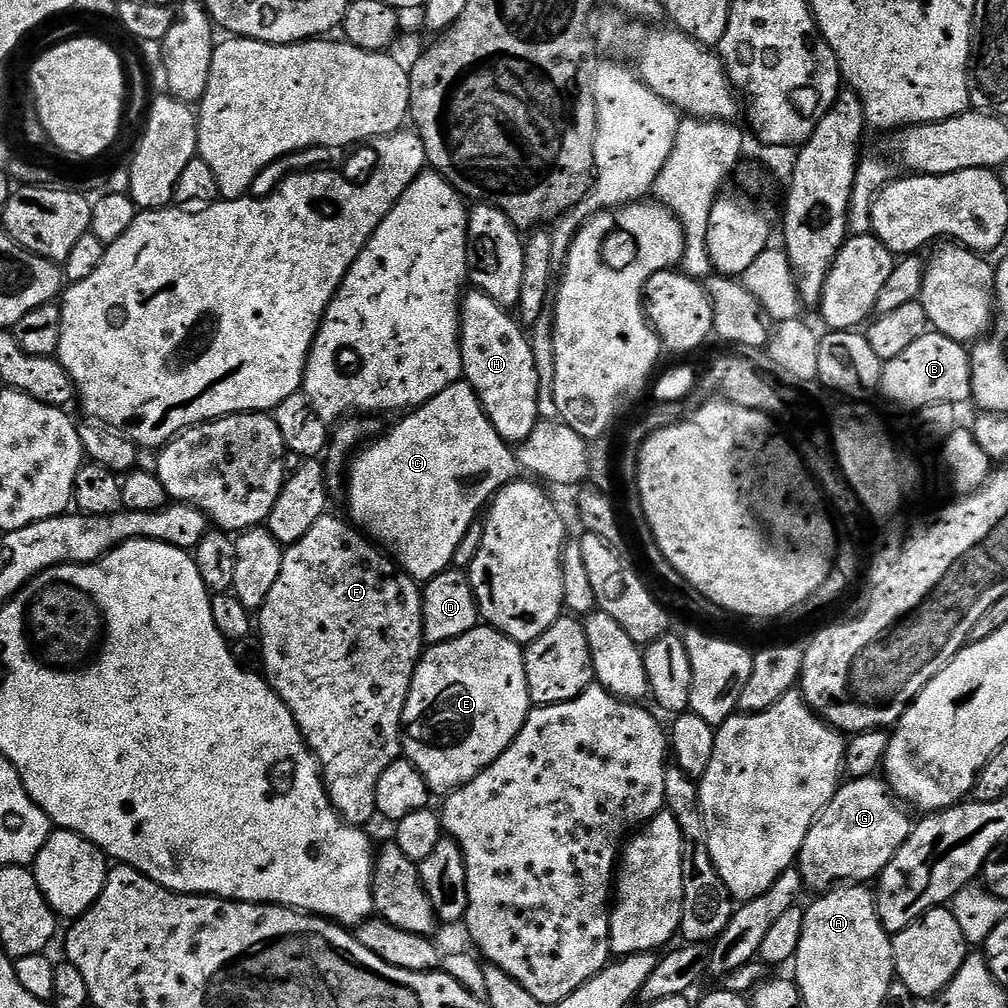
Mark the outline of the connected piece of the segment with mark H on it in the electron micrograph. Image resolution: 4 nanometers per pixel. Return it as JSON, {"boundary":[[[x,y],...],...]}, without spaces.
{"boundary":[[[465,291],[460,302],[460,357],[464,367],[463,379],[478,394],[480,405],[484,407],[494,430],[509,445],[518,446],[530,436],[534,426],[540,421],[538,369],[534,366],[534,350],[529,333],[522,327],[521,321],[509,309],[494,302],[490,294]]]}

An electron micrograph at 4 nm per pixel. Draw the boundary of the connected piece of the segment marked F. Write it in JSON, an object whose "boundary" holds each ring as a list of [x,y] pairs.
{"boundary":[[[326,514],[310,526],[306,538],[296,544],[287,545],[282,570],[278,574],[278,582],[270,590],[270,598],[258,610],[258,639],[260,641],[260,659],[262,675],[273,690],[286,702],[290,714],[294,714],[294,722],[308,743],[308,749],[320,763],[324,778],[324,789],[328,791],[330,802],[336,808],[345,824],[368,826],[372,819],[377,819],[376,791],[378,778],[382,778],[382,770],[390,766],[402,756],[402,714],[406,706],[406,698],[410,694],[412,679],[416,667],[420,665],[420,657],[426,651],[424,643],[424,623],[422,622],[422,602],[424,593],[421,585],[413,580],[391,555],[385,554],[365,533],[353,526],[347,519],[339,520],[333,514]]]}

